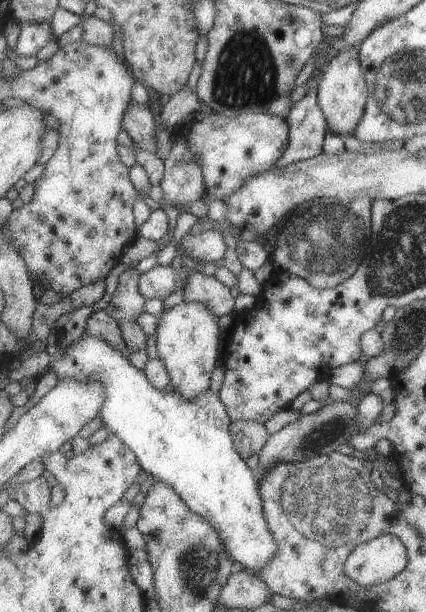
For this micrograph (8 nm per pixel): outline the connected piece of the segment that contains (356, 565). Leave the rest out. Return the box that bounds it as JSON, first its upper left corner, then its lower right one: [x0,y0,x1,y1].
[344,533,409,587]

